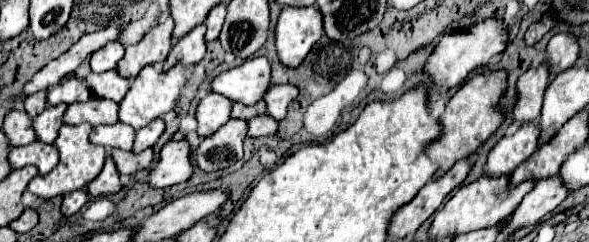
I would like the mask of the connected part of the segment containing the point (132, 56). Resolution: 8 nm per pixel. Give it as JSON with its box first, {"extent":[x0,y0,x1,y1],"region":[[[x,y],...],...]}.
{"extent":[116,18,174,78],"region":[[[172,18],[154,26],[136,46],[126,46],[126,54],[118,62],[116,70],[122,76],[130,78],[130,76],[136,76],[144,66],[166,60],[166,56],[172,48],[172,32],[174,32]]]}

